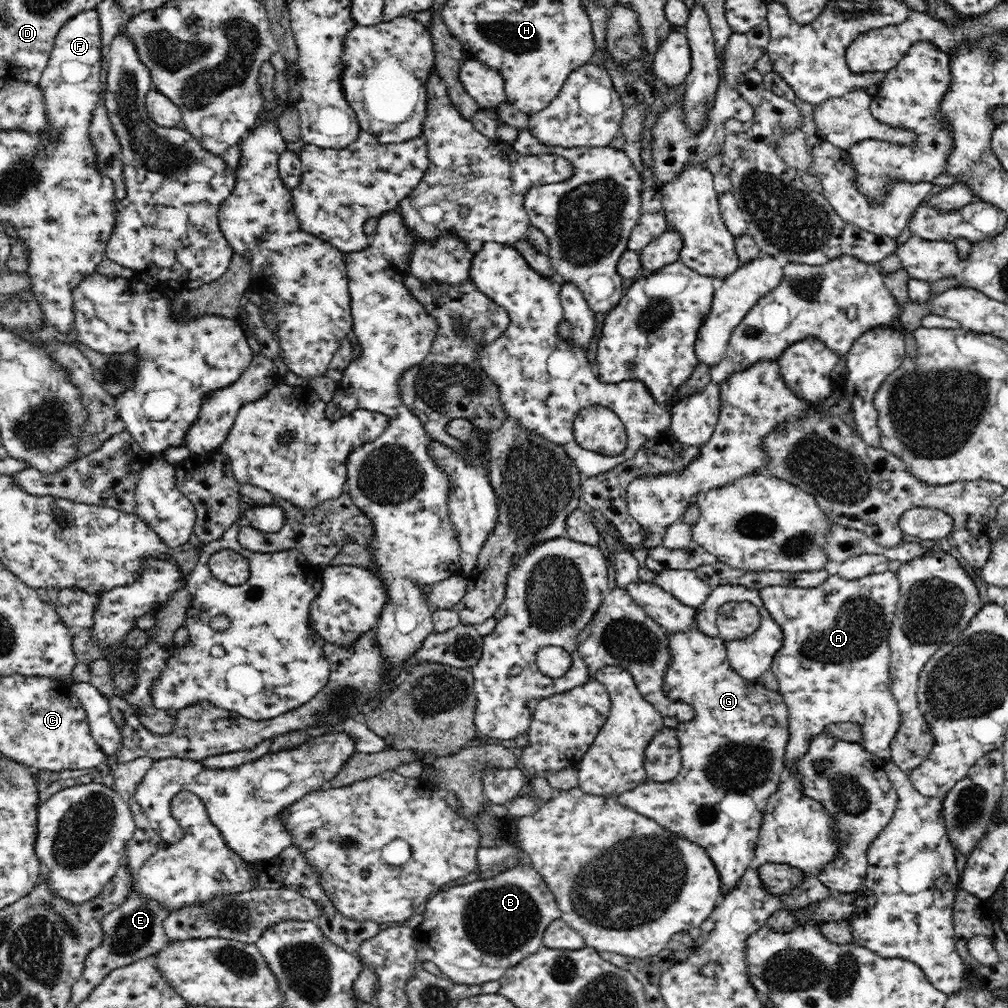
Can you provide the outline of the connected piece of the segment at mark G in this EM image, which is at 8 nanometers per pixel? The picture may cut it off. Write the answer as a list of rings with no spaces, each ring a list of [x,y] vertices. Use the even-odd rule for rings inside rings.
[[[729,602],[718,610],[717,638],[698,629],[668,634],[670,662],[664,674],[664,693],[673,701],[689,704],[695,713],[693,720],[678,722],[676,726],[682,768],[668,782],[647,779],[617,796],[622,806],[704,847],[719,871],[722,896],[738,884],[752,863],[768,797],[779,789],[779,783],[786,775],[785,748],[789,741],[789,715],[783,695],[779,691],[766,689],[760,681],[742,678],[727,661],[728,642],[747,638],[760,624],[760,612],[750,602]]]

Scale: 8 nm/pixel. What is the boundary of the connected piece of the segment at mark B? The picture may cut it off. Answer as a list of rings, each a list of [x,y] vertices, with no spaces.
[[[516,866],[490,880],[474,880],[472,884],[461,884],[438,891],[428,899],[421,914],[422,922],[414,928],[416,962],[433,962],[446,979],[461,985],[477,985],[499,981],[506,969],[516,966],[523,958],[536,954],[543,947],[543,936],[547,926],[561,918],[561,910],[555,895],[543,881],[543,875],[528,866]]]

